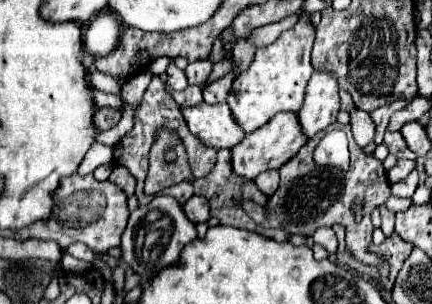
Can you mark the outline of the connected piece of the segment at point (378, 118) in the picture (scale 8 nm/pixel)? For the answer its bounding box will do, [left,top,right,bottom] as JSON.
[371,99,407,145]

